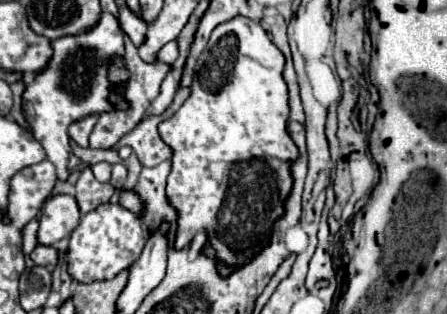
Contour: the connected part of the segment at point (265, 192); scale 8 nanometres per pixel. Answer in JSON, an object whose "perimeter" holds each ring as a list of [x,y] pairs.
{"perimeter":[[[234,17],[218,25],[206,49],[202,51],[192,81],[190,97],[168,121],[160,123],[160,137],[172,149],[172,169],[166,183],[166,197],[178,213],[174,249],[184,249],[202,229],[208,231],[208,243],[216,253],[220,277],[228,277],[240,265],[246,265],[268,247],[272,225],[284,217],[286,199],[292,191],[292,161],[300,157],[296,143],[288,135],[288,85],[282,77],[284,55],[270,41],[260,23],[248,17]]]}

